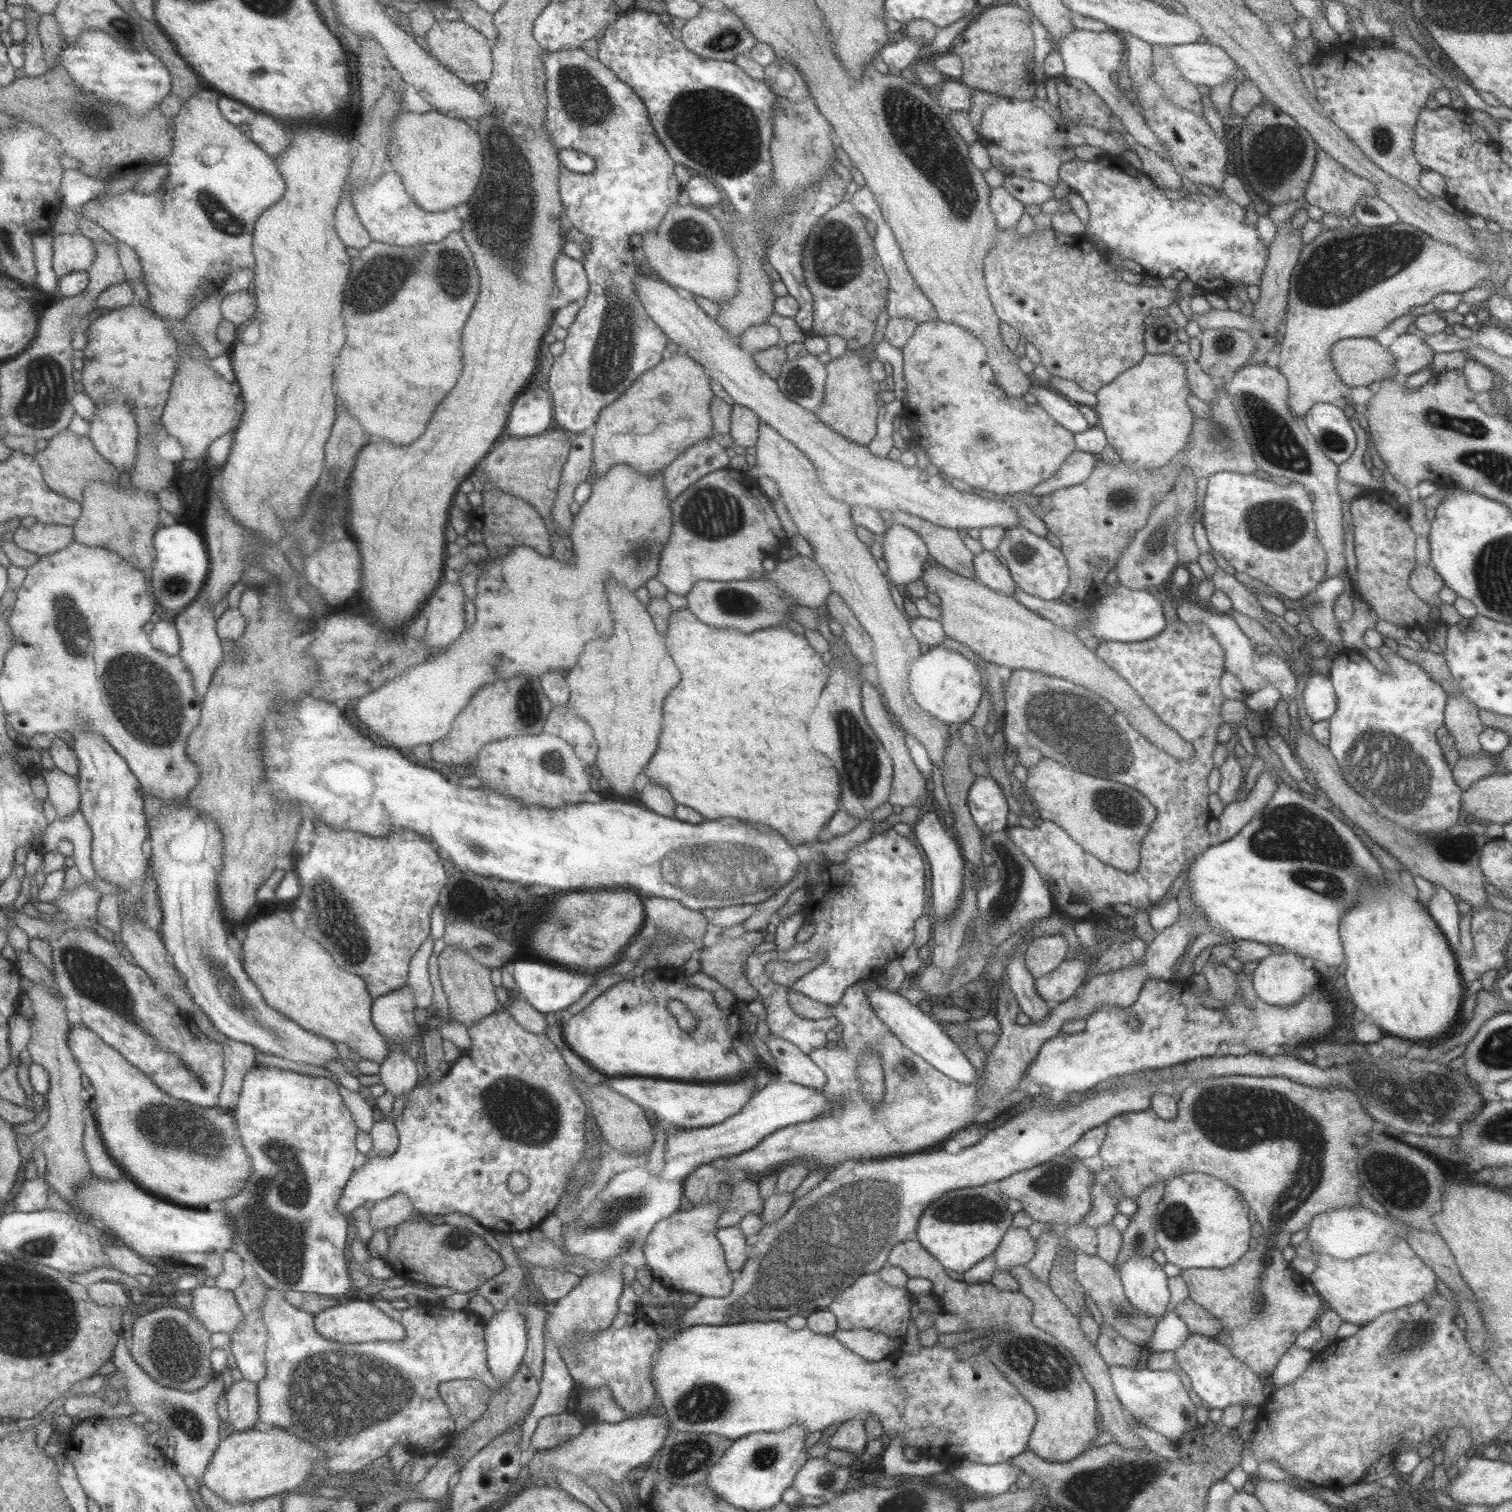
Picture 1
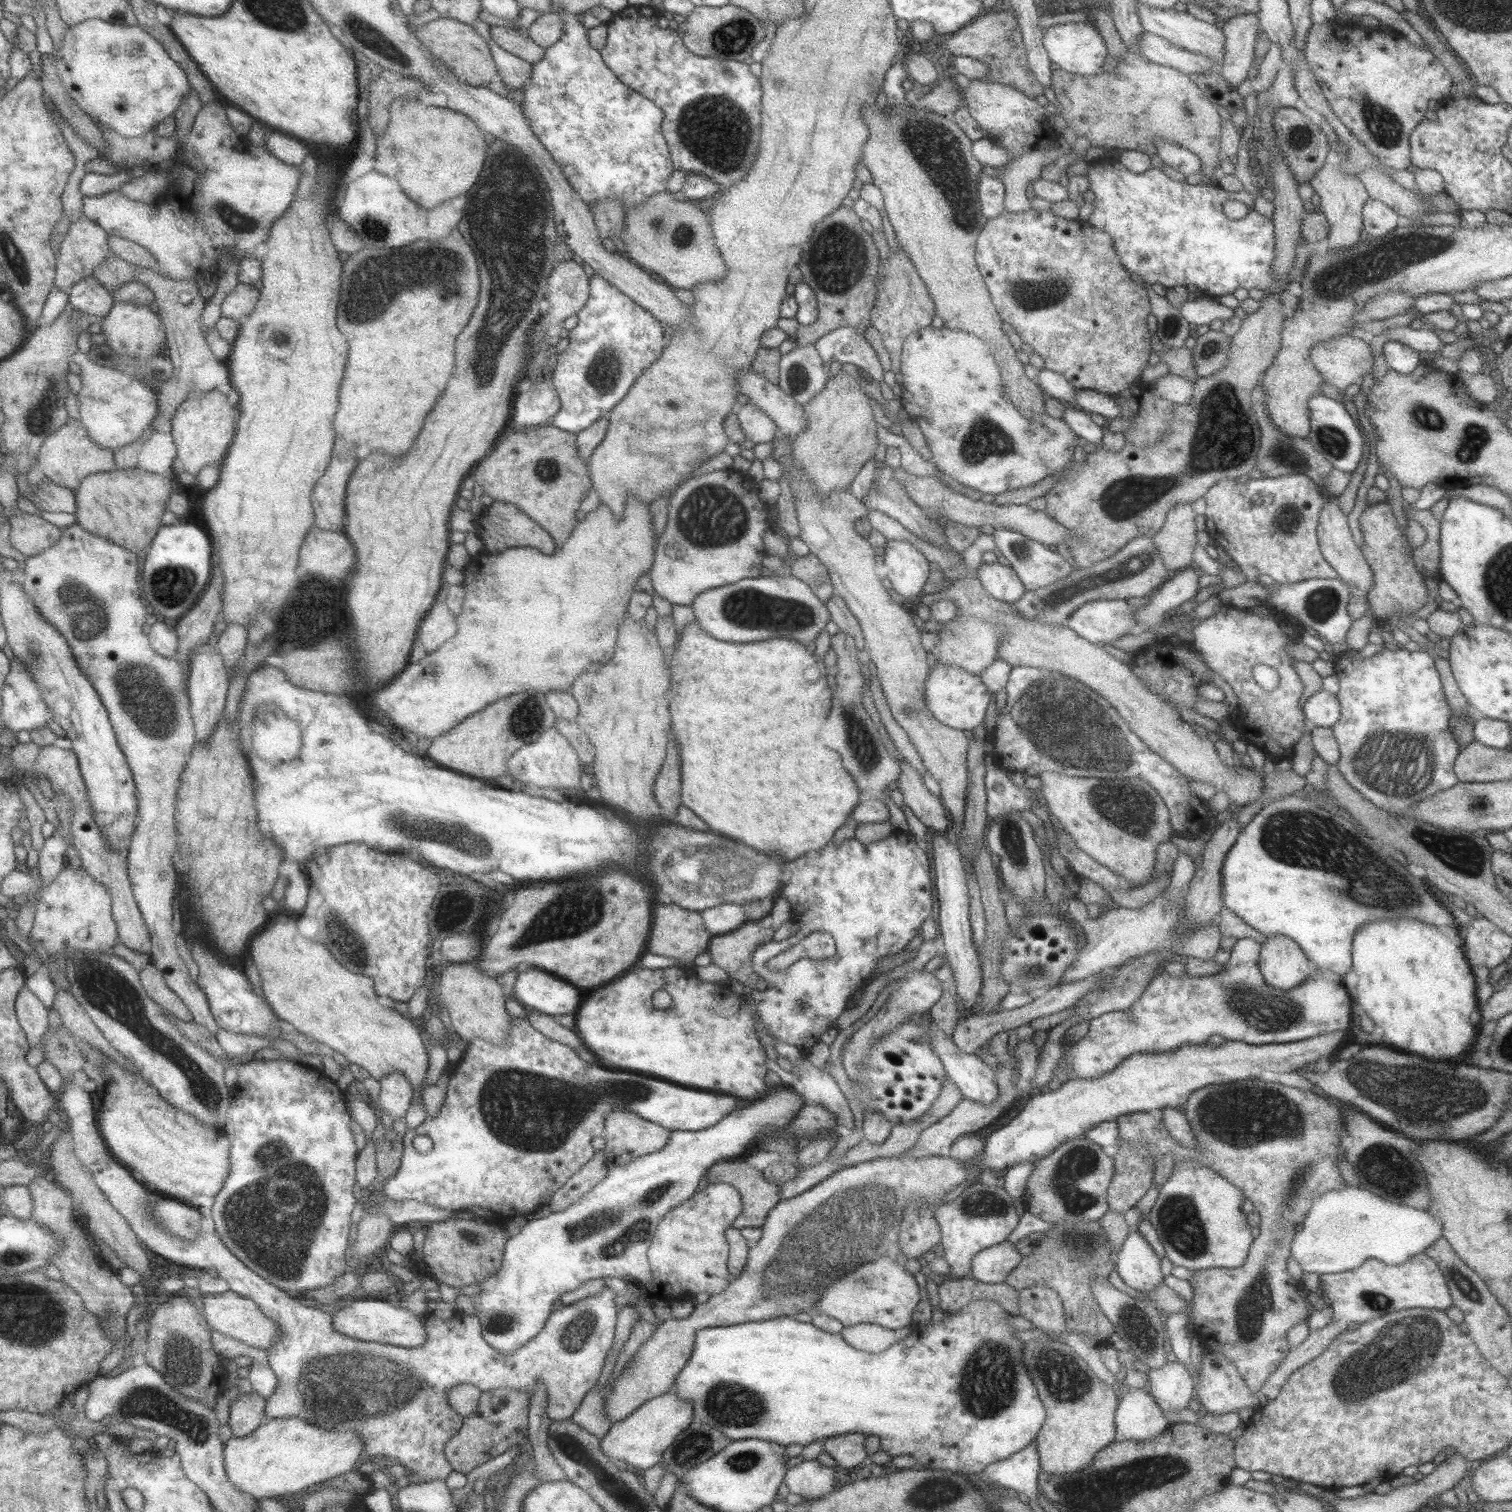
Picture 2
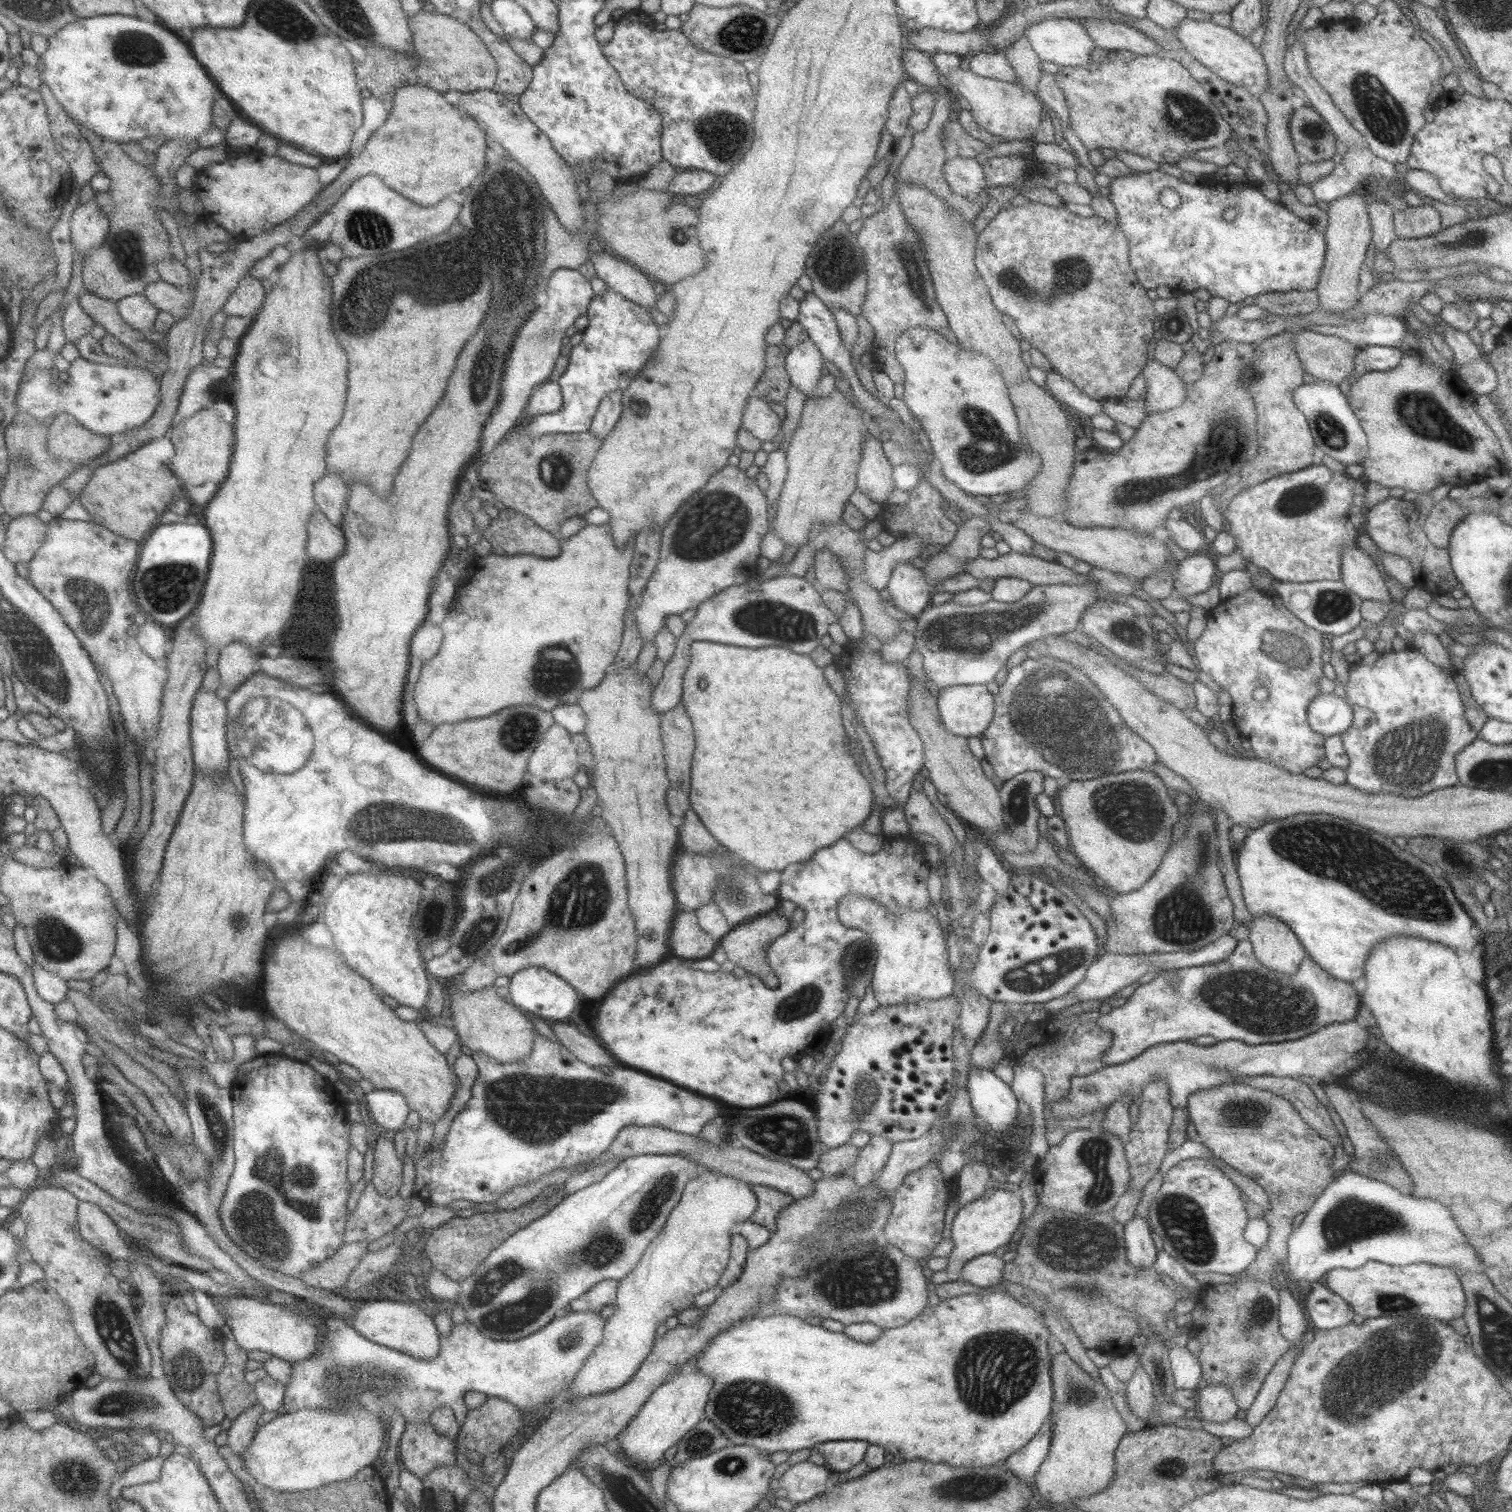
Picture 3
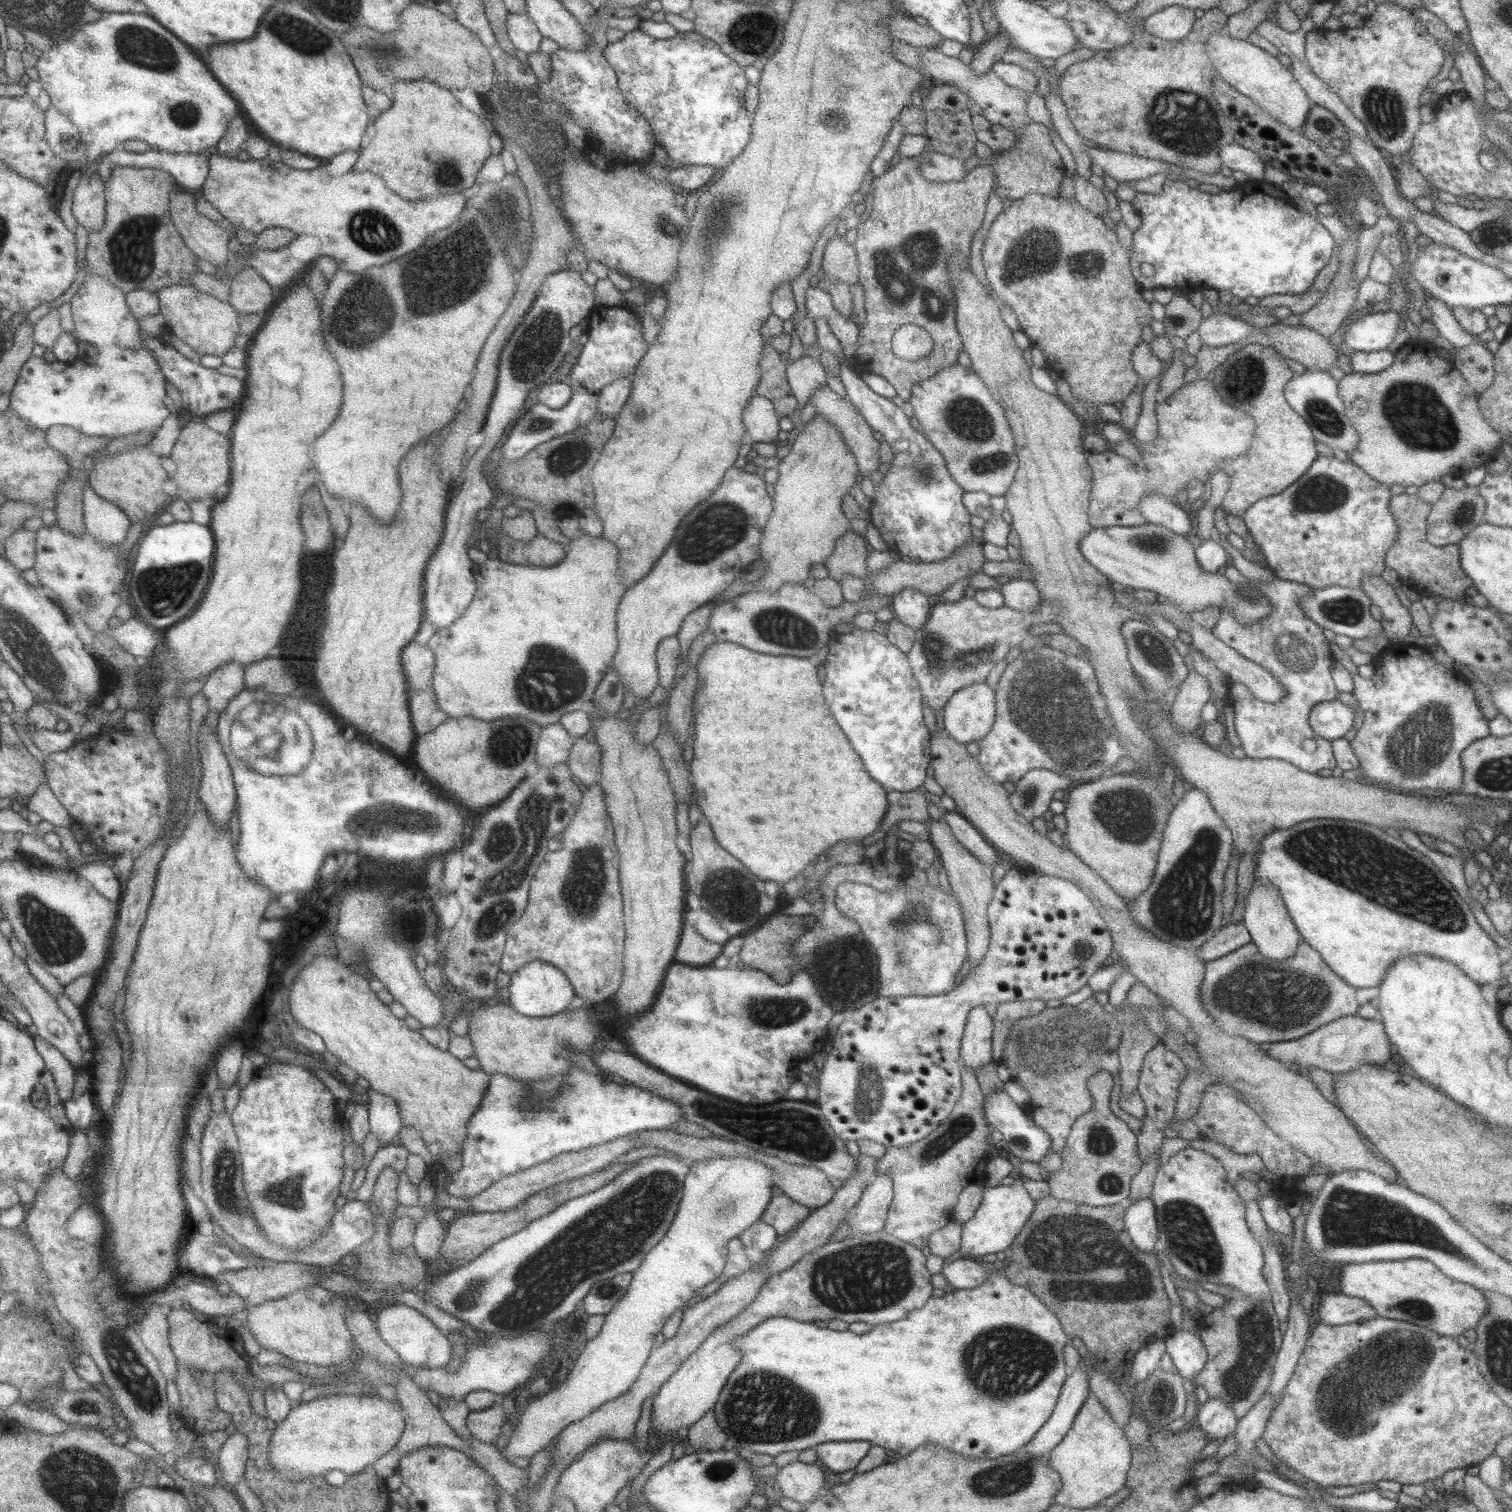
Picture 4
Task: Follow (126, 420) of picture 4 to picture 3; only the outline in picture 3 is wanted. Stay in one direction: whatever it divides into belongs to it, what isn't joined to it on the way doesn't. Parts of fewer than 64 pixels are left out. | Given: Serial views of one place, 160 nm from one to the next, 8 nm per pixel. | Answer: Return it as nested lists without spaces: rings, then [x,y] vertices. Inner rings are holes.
[[[84,288],[79,293],[79,297],[75,298],[73,303],[68,304],[62,318],[63,330],[66,332],[69,342],[74,343],[75,346],[85,335],[92,334],[97,338],[103,338],[103,335],[108,333],[108,330],[102,324],[96,324],[94,318],[81,307],[81,296],[85,294],[85,291],[89,290]],[[78,358],[71,362],[69,368],[69,379],[66,383],[57,382],[51,378],[49,370],[43,372],[38,370],[35,376],[23,383],[23,387],[18,394],[18,410],[25,411],[38,419],[48,419],[50,416],[57,416],[63,413],[72,414],[85,428],[91,429],[95,434],[103,436],[118,435],[129,432],[151,420],[157,407],[162,403],[162,383],[157,382],[155,376],[148,370],[138,366],[136,363],[128,363],[126,366],[115,366],[97,364],[91,361]]]

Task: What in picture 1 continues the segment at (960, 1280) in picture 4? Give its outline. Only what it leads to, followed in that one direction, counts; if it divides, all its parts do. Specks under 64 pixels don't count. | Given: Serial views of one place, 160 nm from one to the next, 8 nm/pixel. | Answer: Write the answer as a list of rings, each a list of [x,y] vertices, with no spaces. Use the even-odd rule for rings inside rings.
[[[1008,1228],[997,1249],[993,1251],[995,1270],[1003,1271],[1009,1267],[1029,1262],[1035,1253],[1036,1241],[1026,1228]]]

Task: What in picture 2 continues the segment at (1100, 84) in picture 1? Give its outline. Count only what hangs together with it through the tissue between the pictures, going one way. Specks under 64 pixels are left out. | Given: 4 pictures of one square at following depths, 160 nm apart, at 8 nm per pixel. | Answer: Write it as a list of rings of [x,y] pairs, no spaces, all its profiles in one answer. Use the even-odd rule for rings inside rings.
[[[1089,23],[1057,24],[1042,31],[1042,44],[1047,52],[1047,57],[1051,63],[1059,66],[1059,69],[1078,76],[1089,77],[1103,72],[1101,65],[1103,65],[1105,57],[1108,56],[1108,52],[1104,41],[1093,25]],[[1155,140],[1155,149],[1157,149],[1157,156],[1161,162],[1181,172],[1185,177],[1195,174],[1200,169],[1199,158],[1173,141]]]

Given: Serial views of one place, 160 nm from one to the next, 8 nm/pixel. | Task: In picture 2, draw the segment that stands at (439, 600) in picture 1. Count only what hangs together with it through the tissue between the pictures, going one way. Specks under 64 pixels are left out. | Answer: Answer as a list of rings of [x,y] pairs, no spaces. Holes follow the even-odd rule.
[[[445,600],[434,601],[419,624],[415,640],[422,644],[426,653],[438,650],[446,640],[455,635],[455,618],[456,615],[447,609]]]

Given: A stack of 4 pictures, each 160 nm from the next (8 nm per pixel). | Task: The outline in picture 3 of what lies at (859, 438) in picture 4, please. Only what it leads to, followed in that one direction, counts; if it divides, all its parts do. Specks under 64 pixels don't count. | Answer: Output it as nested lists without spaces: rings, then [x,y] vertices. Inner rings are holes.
[[[866,435],[862,457],[856,472],[856,490],[878,505],[887,505],[893,489],[892,466],[881,450],[881,441]]]

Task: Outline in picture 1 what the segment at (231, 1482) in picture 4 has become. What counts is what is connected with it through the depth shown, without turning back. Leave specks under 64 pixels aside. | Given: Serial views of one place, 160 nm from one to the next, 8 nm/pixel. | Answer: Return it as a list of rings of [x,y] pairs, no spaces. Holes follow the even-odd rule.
[[[245,1378],[235,1381],[225,1392],[229,1420],[237,1431],[251,1430],[260,1421],[260,1396],[258,1384]]]

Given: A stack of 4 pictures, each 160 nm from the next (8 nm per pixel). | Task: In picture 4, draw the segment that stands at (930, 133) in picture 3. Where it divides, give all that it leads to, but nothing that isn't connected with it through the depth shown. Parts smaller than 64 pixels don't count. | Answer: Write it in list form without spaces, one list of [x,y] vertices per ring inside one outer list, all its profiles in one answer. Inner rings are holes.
[[[927,145],[925,150],[913,157],[901,157],[899,162],[887,169],[881,176],[874,177],[871,185],[873,206],[869,216],[855,227],[857,236],[852,245],[858,262],[858,283],[865,297],[865,322],[858,330],[857,362],[870,364],[871,373],[882,376],[895,389],[896,395],[906,400],[914,382],[933,376],[941,367],[957,363],[955,360],[962,348],[961,337],[955,324],[955,297],[950,280],[946,275],[948,258],[957,253],[969,264],[970,242],[974,232],[980,228],[985,216],[985,202],[995,187],[996,174],[991,166],[977,166],[968,171],[957,182],[931,182],[921,176],[917,161],[925,153],[933,152]],[[901,324],[917,324],[929,332],[933,341],[932,351],[919,362],[900,359],[891,350],[892,334]]]

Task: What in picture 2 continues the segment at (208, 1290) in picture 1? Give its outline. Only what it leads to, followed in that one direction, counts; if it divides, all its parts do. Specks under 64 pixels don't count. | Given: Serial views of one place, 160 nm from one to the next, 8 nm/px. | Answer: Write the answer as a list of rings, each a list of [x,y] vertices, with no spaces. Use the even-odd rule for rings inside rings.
[[[233,1289],[227,1292],[204,1294],[199,1303],[208,1323],[214,1330],[232,1336],[245,1344],[267,1350],[280,1337],[280,1326],[263,1314],[261,1307],[250,1298],[241,1296]]]

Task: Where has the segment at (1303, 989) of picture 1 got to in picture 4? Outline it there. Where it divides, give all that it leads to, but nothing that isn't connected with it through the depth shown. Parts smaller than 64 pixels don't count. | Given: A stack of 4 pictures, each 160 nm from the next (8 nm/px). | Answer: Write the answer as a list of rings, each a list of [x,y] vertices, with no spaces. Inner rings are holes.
[[[1254,882],[1251,891],[1245,899],[1242,925],[1250,934],[1250,942],[1258,950],[1258,954],[1269,960],[1287,960],[1291,958],[1300,943],[1300,936],[1293,924],[1292,918],[1288,915],[1283,901],[1272,884]]]

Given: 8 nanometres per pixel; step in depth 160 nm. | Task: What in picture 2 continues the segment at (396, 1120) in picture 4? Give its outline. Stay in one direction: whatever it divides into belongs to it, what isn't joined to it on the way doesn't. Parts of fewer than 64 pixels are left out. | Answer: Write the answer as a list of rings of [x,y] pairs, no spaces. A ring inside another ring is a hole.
[[[391,1073],[382,1076],[378,1082],[380,1093],[372,1100],[373,1108],[380,1108],[392,1120],[403,1118],[412,1098],[416,1096],[409,1079],[405,1075]]]

